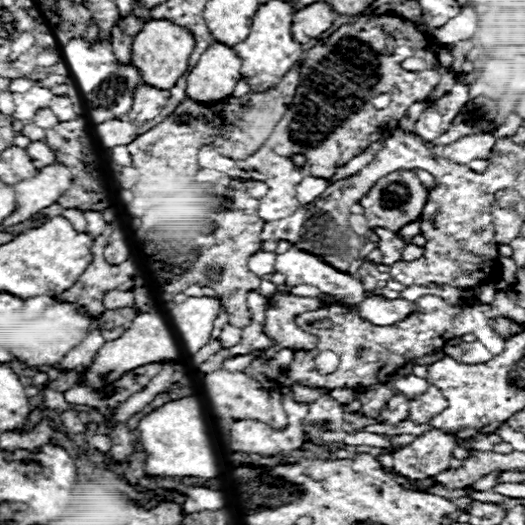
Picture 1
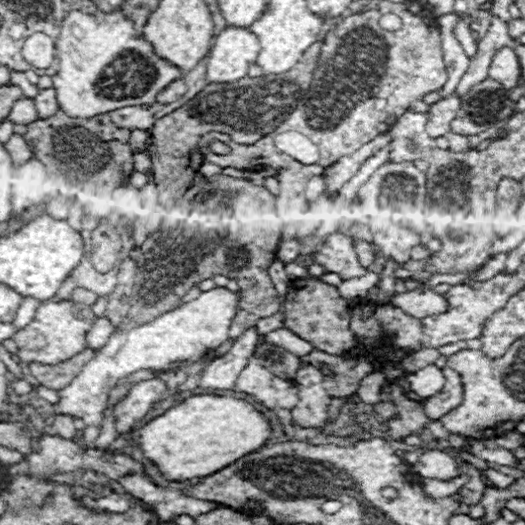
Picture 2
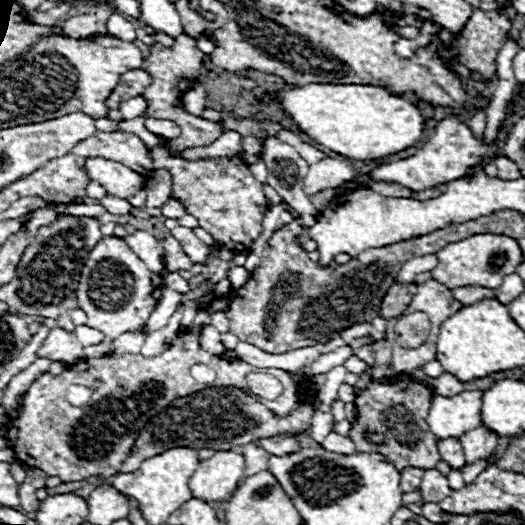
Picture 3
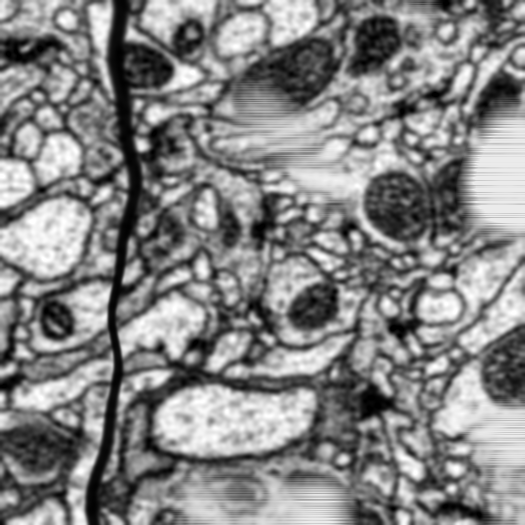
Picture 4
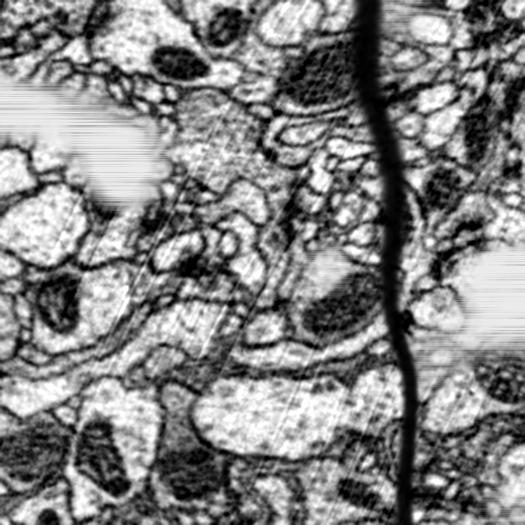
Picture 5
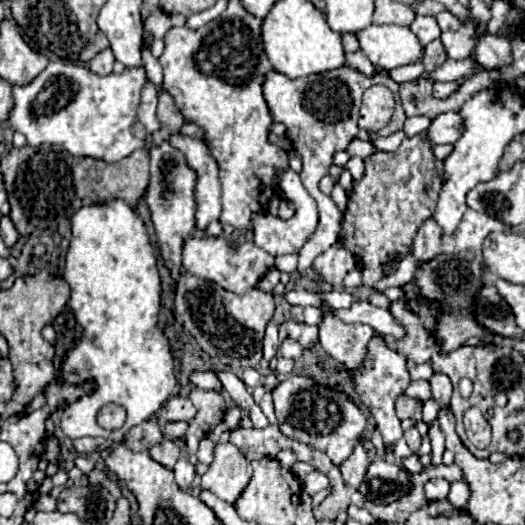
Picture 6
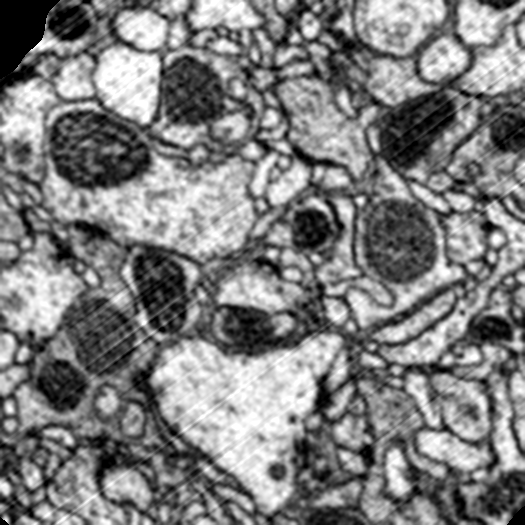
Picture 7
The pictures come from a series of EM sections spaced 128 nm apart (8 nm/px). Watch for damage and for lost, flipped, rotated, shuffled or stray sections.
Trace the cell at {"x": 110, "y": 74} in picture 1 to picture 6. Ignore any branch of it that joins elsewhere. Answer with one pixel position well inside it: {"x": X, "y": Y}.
{"x": 491, "y": 121}

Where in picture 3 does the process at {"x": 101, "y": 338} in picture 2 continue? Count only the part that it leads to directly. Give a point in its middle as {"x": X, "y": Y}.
{"x": 406, "y": 273}

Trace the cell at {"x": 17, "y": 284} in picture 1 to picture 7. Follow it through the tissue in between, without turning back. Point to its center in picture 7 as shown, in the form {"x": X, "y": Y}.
{"x": 128, "y": 82}

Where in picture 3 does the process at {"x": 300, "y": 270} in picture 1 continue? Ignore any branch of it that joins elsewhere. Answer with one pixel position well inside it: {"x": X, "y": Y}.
{"x": 195, "y": 248}

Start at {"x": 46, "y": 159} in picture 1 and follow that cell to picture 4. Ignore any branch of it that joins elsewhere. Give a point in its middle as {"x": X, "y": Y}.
{"x": 48, "y": 116}

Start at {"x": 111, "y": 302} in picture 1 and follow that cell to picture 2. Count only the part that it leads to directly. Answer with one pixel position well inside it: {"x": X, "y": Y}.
{"x": 84, "y": 296}

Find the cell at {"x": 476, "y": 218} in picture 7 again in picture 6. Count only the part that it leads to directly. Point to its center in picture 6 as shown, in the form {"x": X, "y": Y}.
{"x": 405, "y": 407}

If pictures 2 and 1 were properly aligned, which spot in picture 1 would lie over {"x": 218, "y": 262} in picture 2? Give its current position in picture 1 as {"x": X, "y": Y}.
{"x": 191, "y": 271}

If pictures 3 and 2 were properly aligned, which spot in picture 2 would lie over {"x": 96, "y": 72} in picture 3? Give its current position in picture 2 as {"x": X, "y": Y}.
{"x": 483, "y": 398}

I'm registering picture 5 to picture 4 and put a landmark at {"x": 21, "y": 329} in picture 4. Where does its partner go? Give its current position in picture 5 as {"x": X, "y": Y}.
{"x": 21, "y": 328}

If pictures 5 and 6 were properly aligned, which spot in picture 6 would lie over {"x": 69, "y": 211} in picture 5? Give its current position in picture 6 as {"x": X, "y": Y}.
{"x": 304, "y": 60}

